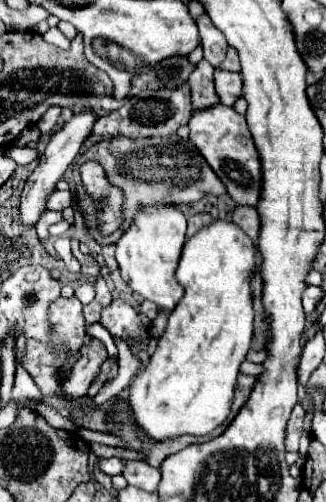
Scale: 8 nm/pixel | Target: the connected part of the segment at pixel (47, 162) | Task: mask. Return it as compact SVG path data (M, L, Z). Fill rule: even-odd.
M85 109L81 113L75 113L61 129L57 129L53 135L51 135L51 141L45 149L45 153L41 155L41 161L39 161L39 167L31 173L31 177L27 179L27 185L23 189L23 195L21 195L21 221L23 225L27 227L35 227L41 213L45 211L45 199L49 193L53 193L57 181L65 175L67 167L73 163L75 155L79 153L81 145L85 143L85 139L93 133L93 125L97 121L97 115L93 113L93 109Z

